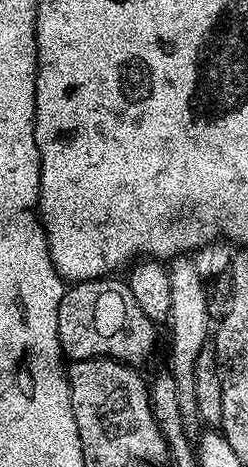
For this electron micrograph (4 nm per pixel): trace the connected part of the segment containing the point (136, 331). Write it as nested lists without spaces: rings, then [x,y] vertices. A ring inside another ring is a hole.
[[[119,276],[74,283],[70,288],[64,289],[63,299],[57,308],[57,336],[64,355],[71,362],[84,362],[90,358],[111,358],[114,362],[124,362],[132,368],[143,368],[155,354],[155,330],[156,323],[151,322],[144,312],[141,312],[133,292]]]

